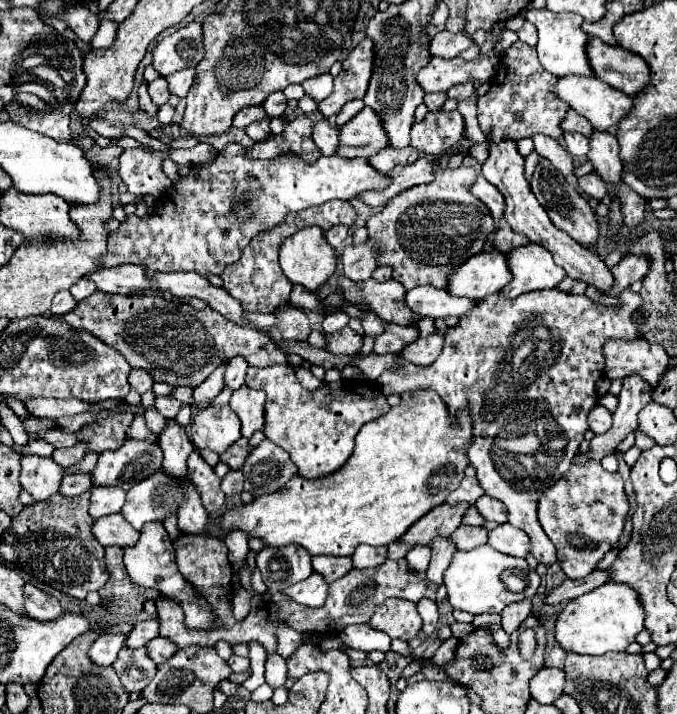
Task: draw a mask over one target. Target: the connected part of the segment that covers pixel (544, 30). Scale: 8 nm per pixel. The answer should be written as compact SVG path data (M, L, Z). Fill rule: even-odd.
M533 9L527 13L527 19L537 27L539 31L539 41L537 41L537 53L539 53L539 61L541 65L557 75L557 77L565 77L565 75L593 75L589 63L587 63L587 53L585 53L585 43L587 43L587 35L581 31L581 15L571 15L571 13L551 13L547 9Z

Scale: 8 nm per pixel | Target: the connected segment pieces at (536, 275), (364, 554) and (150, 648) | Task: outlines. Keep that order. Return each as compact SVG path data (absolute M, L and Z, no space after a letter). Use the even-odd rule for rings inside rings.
M537 243L509 251L507 263L513 279L503 287L501 293L511 299L537 289L553 289L565 277L565 271L555 265L551 253Z
M361 545L357 551L351 555L353 567L355 569L369 569L377 567L387 559L387 547L371 547L371 545Z
M157 637L157 639L147 643L147 653L149 653L149 657L153 659L155 665L161 665L175 651L177 651L177 647L173 643L169 643L169 639L165 639L165 637Z

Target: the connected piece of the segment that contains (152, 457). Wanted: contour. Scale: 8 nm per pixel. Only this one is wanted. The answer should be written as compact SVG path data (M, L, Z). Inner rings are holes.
M127 439L117 451L105 451L99 457L91 473L93 485L115 485L129 491L129 487L159 471L161 463L163 451L157 443Z

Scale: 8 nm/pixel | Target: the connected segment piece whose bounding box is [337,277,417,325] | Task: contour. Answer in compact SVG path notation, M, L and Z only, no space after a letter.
M339 277L339 291L343 291L343 299L351 305L363 305L381 317L387 323L409 325L417 313L413 313L405 305L405 287L399 281L375 281L367 279L365 283L353 283L347 277Z

